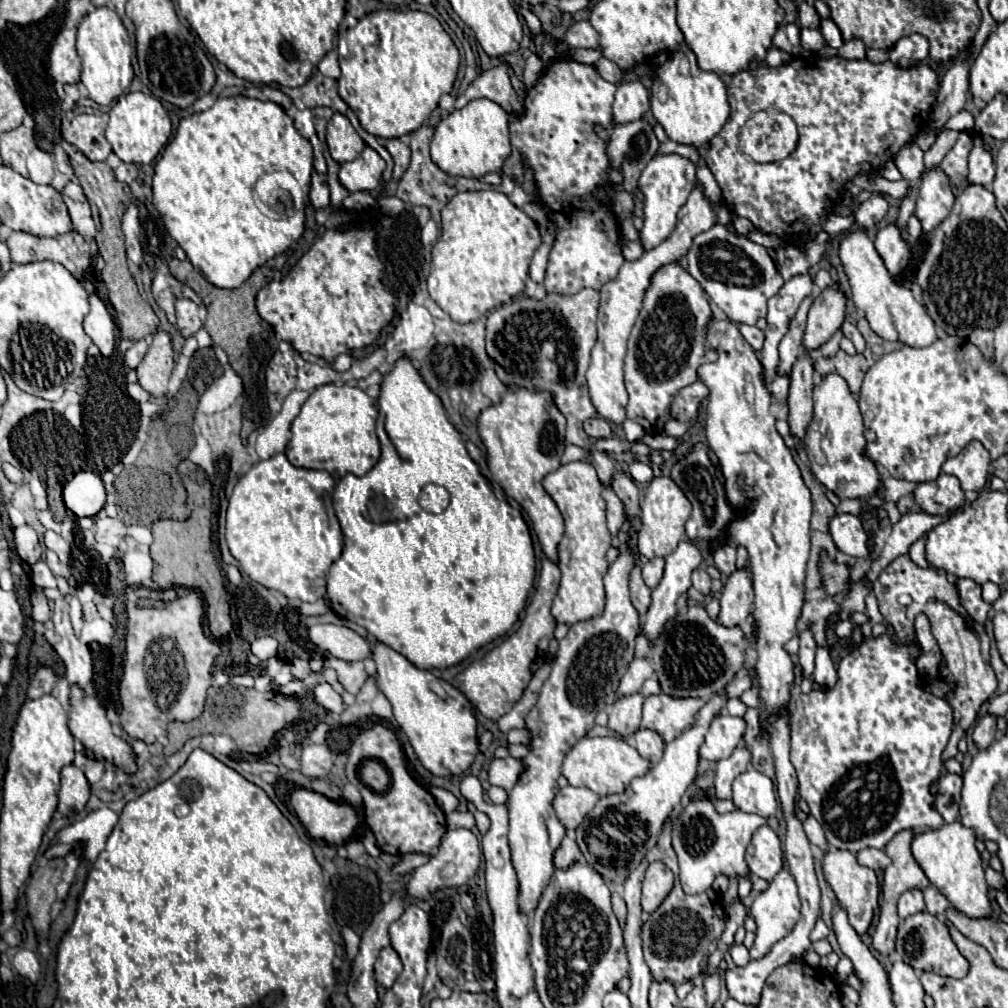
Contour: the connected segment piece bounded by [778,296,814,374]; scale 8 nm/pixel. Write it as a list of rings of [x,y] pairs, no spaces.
[[[806,296],[796,312],[796,316],[790,322],[790,330],[788,334],[782,338],[780,342],[780,364],[778,364],[778,374],[790,374],[792,364],[796,362],[798,354],[802,352],[802,336],[804,336],[804,328],[806,328],[806,314],[808,308],[812,306],[812,296]]]

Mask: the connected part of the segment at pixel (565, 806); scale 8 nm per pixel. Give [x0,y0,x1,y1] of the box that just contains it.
[554,786,598,832]

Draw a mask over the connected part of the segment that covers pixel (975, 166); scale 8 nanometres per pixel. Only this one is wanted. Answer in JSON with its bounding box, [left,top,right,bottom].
[968,138,994,186]

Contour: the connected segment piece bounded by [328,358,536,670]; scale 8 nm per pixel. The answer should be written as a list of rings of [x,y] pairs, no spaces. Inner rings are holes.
[[[406,358],[398,360],[396,366],[392,368],[392,372],[388,376],[384,376],[378,404],[380,404],[380,414],[378,414],[380,424],[376,427],[376,434],[381,447],[378,464],[370,472],[366,472],[362,478],[346,474],[334,490],[334,510],[336,510],[336,516],[340,520],[342,532],[344,532],[344,550],[342,550],[340,558],[330,566],[328,598],[332,602],[332,610],[338,616],[364,626],[372,636],[376,636],[380,642],[384,642],[392,650],[406,656],[414,666],[418,666],[422,670],[436,670],[436,668],[442,670],[442,668],[448,668],[448,666],[462,662],[474,650],[496,640],[498,636],[504,636],[514,626],[514,622],[518,620],[518,614],[526,606],[528,592],[534,584],[536,558],[534,548],[532,548],[532,538],[530,538],[528,524],[524,522],[520,510],[512,508],[506,500],[498,500],[494,496],[492,488],[488,486],[488,480],[480,474],[478,466],[468,456],[460,432],[448,422],[448,416],[446,416],[446,410],[444,410],[440,398],[424,384],[424,380],[420,378],[418,370],[410,364],[410,360],[406,360]],[[426,484],[440,484],[450,492],[450,504],[442,514],[430,514],[418,504],[418,496]],[[384,580],[392,580],[392,600],[388,600],[388,596],[380,596],[380,604],[376,604],[376,608],[372,608],[372,584],[384,584]]]

